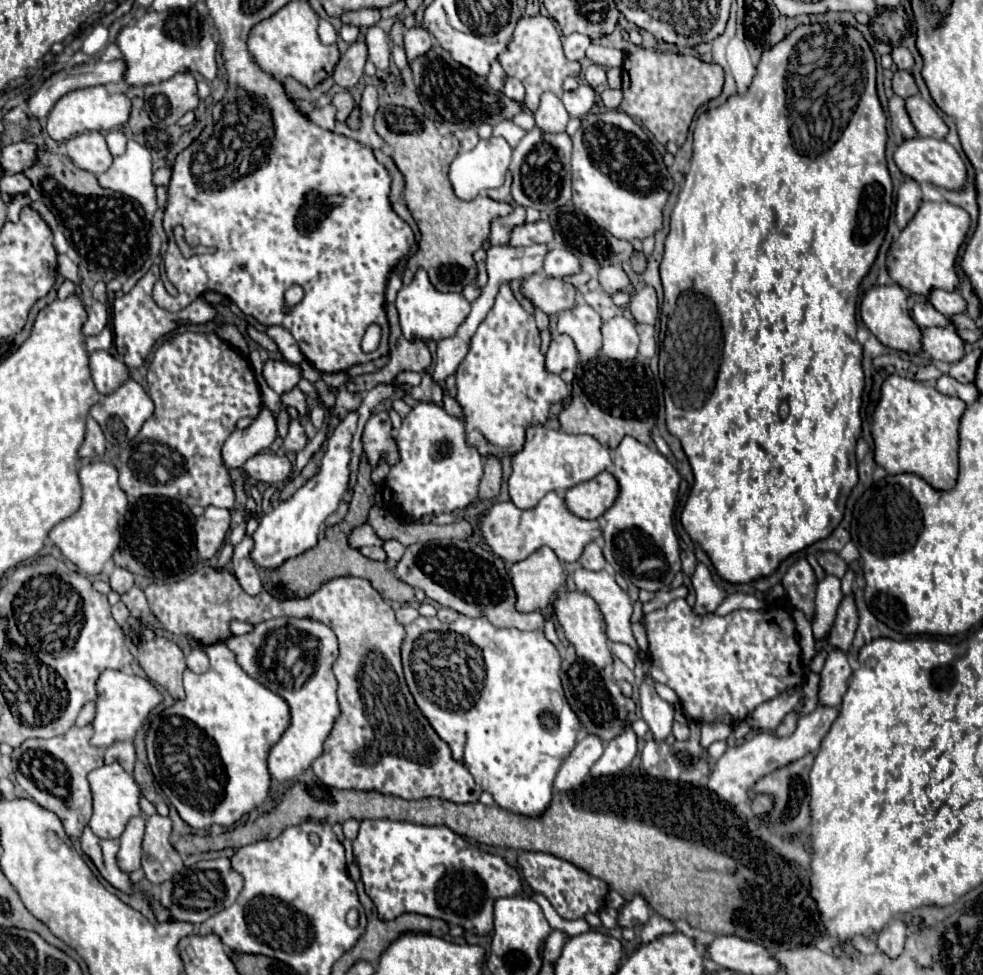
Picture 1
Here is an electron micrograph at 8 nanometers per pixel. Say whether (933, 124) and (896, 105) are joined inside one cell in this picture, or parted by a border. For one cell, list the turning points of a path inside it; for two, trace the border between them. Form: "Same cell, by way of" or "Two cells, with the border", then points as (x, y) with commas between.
Two cells, with the border (905, 99), (906, 110), (919, 135)

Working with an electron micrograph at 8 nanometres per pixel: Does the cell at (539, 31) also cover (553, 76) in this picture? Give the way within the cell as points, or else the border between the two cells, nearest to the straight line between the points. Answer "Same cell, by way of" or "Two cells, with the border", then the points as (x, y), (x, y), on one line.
Same cell, by way of (550, 53)

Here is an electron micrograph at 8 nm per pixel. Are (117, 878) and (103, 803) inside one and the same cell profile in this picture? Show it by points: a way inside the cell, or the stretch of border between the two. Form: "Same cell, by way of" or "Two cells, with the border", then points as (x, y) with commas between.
Two cells, with the border (89, 825), (90, 828), (94, 831), (94, 834), (96, 834), (96, 836), (99, 836), (100, 838), (119, 841)

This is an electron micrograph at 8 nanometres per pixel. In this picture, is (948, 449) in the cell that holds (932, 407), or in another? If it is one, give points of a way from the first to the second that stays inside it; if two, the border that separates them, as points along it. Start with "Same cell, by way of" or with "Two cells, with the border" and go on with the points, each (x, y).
Same cell, by way of (942, 426)

